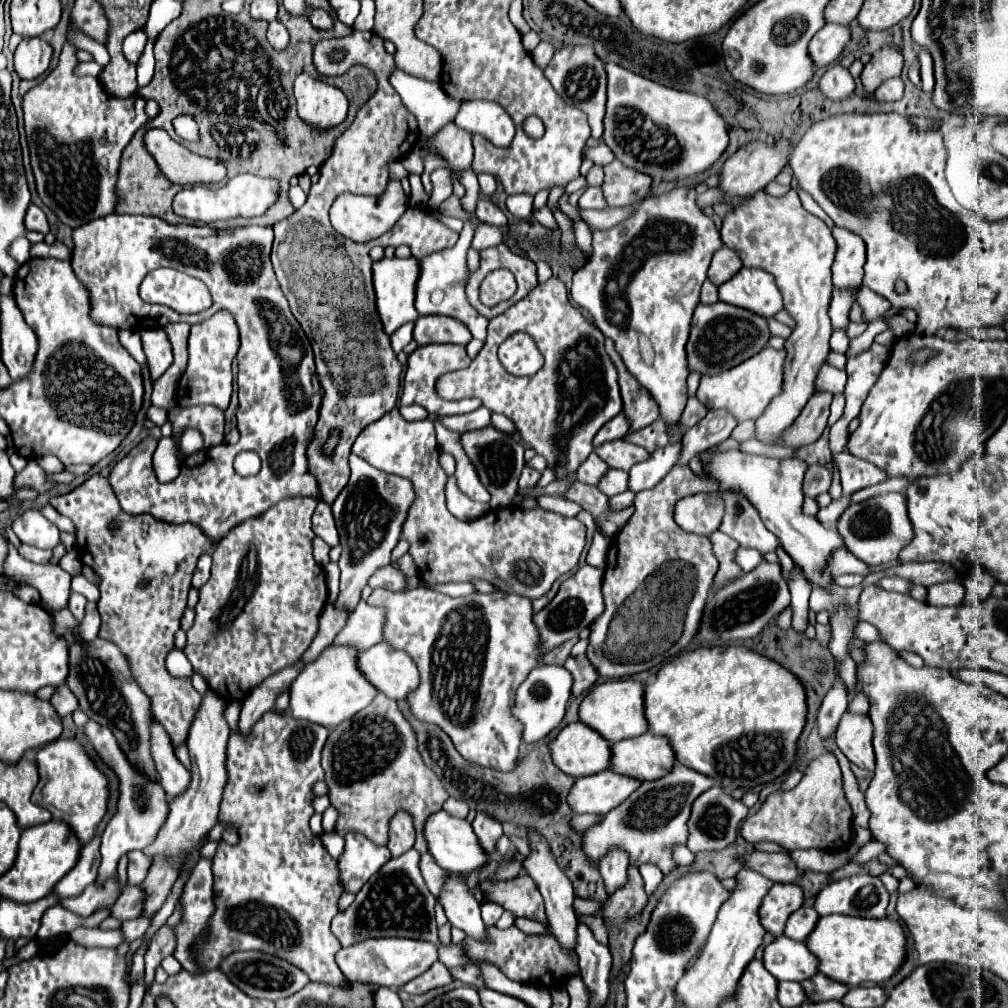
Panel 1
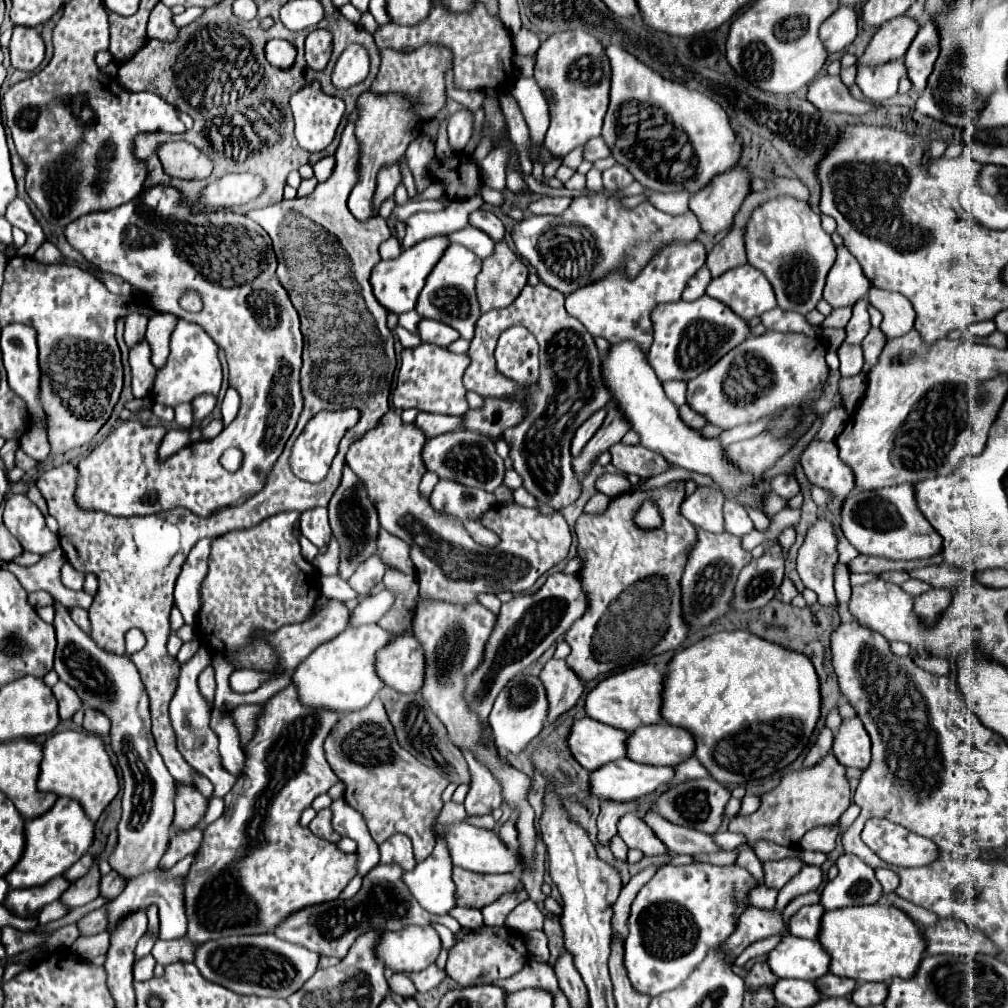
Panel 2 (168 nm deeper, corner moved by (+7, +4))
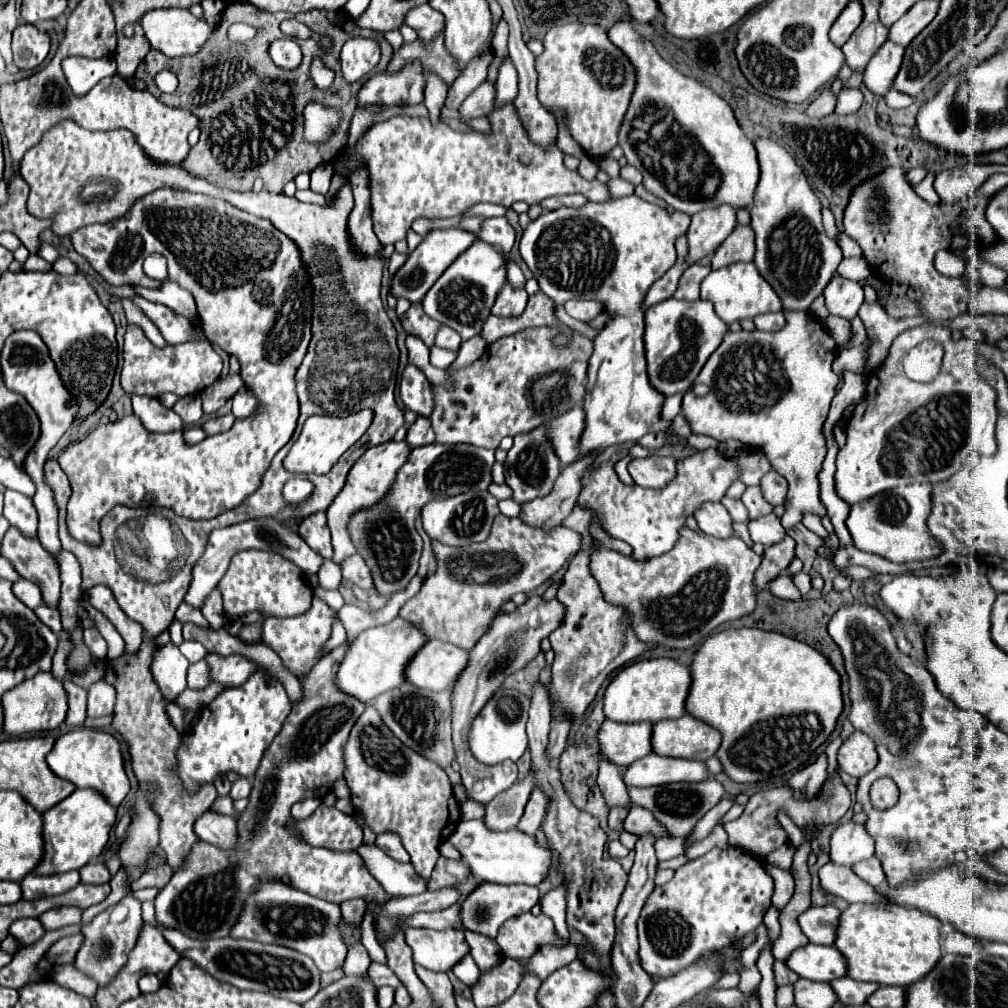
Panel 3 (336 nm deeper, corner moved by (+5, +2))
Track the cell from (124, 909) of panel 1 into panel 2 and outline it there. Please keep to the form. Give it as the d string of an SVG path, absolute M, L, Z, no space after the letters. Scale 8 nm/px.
M105 907L89 913L87 917L83 917L81 921L77 921L77 929L79 935L97 935L101 931L105 931Z

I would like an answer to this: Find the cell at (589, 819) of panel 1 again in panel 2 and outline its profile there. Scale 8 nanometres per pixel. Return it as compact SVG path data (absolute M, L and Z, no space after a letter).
M629 813L629 817L619 821L619 833L627 847L639 849L643 855L663 855L667 851L661 841L657 841L655 833L635 813Z

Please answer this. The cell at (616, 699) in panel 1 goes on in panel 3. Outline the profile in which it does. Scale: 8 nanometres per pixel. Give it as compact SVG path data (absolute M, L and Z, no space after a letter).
M645 659L621 669L609 683L603 697L605 719L617 723L657 723L661 719L679 719L685 715L685 697L691 685L689 667L673 659Z

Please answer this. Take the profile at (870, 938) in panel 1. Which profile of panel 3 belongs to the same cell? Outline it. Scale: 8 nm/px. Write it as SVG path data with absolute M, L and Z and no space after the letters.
M853 903L839 915L839 935L833 945L841 951L841 955L845 955L847 975L851 979L907 987L923 979L941 957L939 919L913 907Z

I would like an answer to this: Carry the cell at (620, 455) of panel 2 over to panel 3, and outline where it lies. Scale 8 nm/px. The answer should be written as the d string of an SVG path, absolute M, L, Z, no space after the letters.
M659 455L633 459L629 463L629 473L637 485L657 489L667 485L675 477L675 459Z

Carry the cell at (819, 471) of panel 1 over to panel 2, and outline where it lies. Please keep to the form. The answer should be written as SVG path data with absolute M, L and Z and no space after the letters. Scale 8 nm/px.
M791 473L775 475L769 485L771 485L771 491L773 491L775 495L783 497L783 499L791 499L793 495L797 495L797 493L801 491L801 487L799 487L795 475L791 475Z

